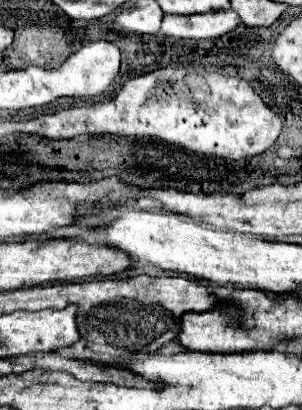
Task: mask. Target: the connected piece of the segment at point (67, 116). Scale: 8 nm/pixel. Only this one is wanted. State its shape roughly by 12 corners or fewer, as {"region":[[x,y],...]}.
{"region":[[174,65],[24,133],[268,151],[283,119],[242,79]]}

